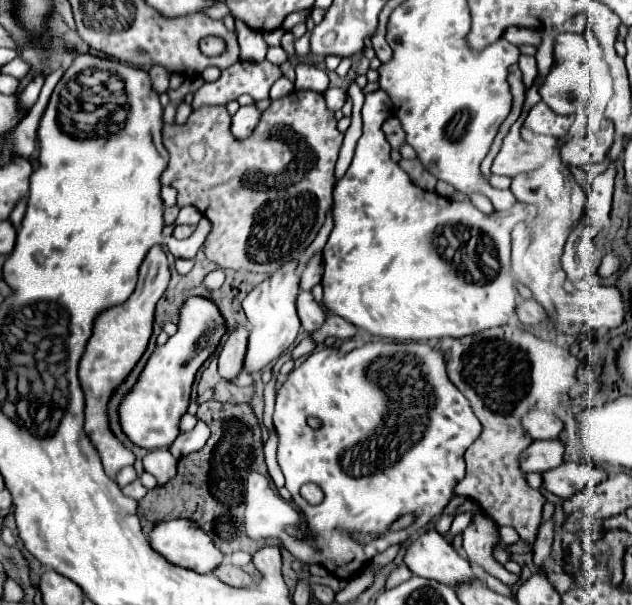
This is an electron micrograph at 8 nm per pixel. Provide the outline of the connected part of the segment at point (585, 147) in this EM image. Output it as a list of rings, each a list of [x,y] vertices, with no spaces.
[[[603,119],[597,135],[589,133],[587,137],[563,143],[561,159],[577,167],[583,167],[587,163],[603,163],[607,159],[611,145],[613,145],[613,123]]]

